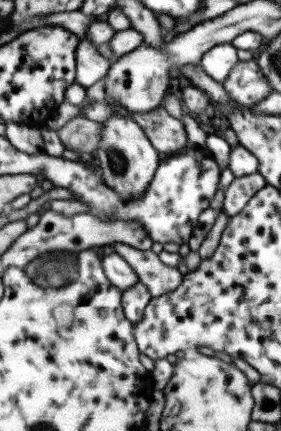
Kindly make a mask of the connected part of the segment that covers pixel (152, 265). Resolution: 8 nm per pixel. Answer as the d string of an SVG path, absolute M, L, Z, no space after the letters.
M124 242L110 246L136 269L141 281L149 286L154 297L164 296L183 285L186 275L178 268L168 266L156 252L144 251Z

